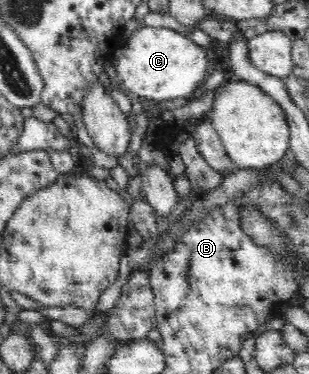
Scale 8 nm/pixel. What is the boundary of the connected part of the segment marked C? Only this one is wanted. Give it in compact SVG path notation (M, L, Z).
M145 25L138 28L124 48L118 47L113 57L116 59L118 77L125 87L136 97L149 101L189 100L199 94L199 86L209 76L209 53L189 35L171 28L154 28Z

